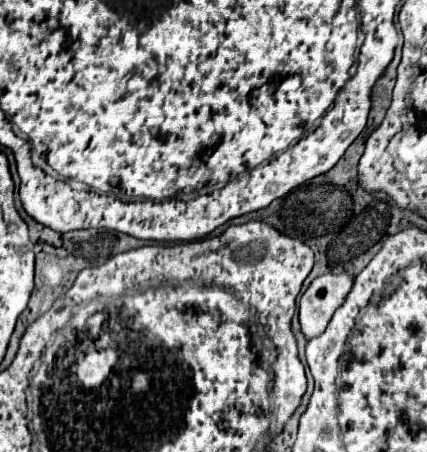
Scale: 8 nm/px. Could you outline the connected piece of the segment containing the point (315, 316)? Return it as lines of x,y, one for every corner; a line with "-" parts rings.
345,273
313,279
299,305
299,323
305,339
313,339
327,329
335,309
341,305
351,285
353,279
345,277

